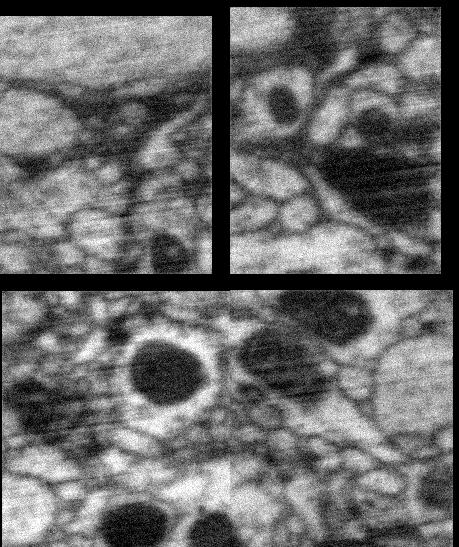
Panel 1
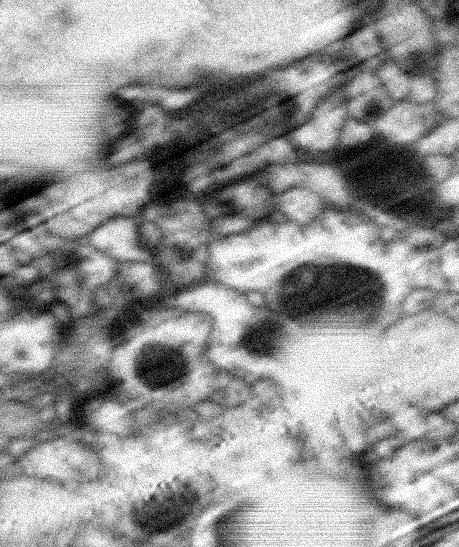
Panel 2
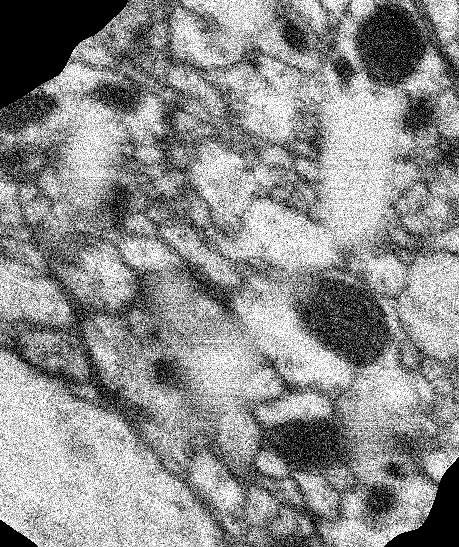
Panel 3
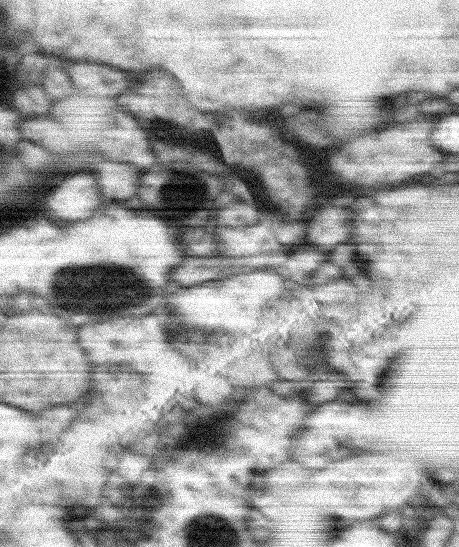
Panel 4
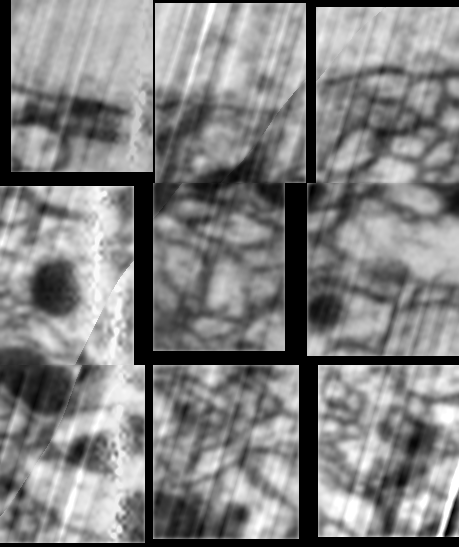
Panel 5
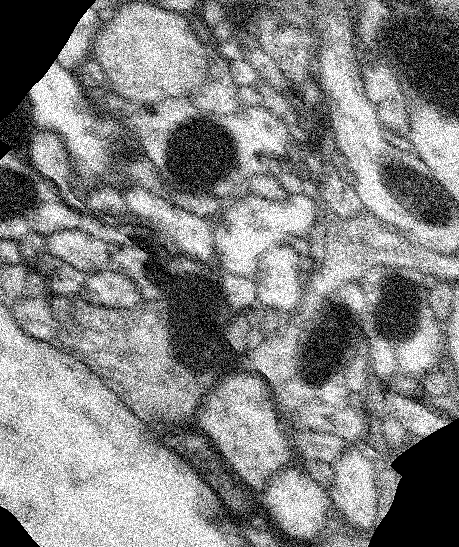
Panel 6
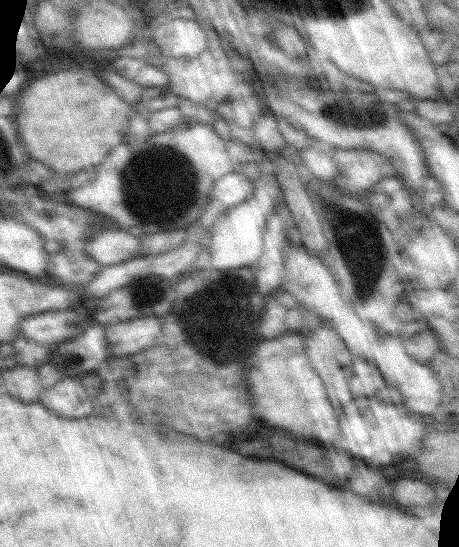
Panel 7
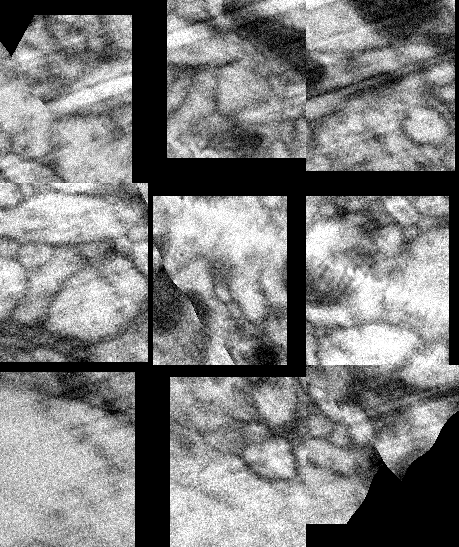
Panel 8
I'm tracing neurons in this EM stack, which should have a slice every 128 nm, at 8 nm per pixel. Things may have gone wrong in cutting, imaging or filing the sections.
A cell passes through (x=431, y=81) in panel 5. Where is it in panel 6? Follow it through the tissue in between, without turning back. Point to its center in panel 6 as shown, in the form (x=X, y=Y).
(x=6, y=283)

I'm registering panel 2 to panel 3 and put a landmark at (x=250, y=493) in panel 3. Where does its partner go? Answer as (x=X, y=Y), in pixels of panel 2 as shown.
(x=357, y=103)

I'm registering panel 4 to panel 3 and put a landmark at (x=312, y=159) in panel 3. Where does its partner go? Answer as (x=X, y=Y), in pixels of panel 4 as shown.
(x=207, y=400)

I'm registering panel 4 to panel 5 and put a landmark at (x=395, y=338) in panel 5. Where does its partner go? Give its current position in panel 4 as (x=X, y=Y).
(x=76, y=352)

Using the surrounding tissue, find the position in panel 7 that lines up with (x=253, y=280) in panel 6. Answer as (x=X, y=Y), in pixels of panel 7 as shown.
(x=268, y=269)

